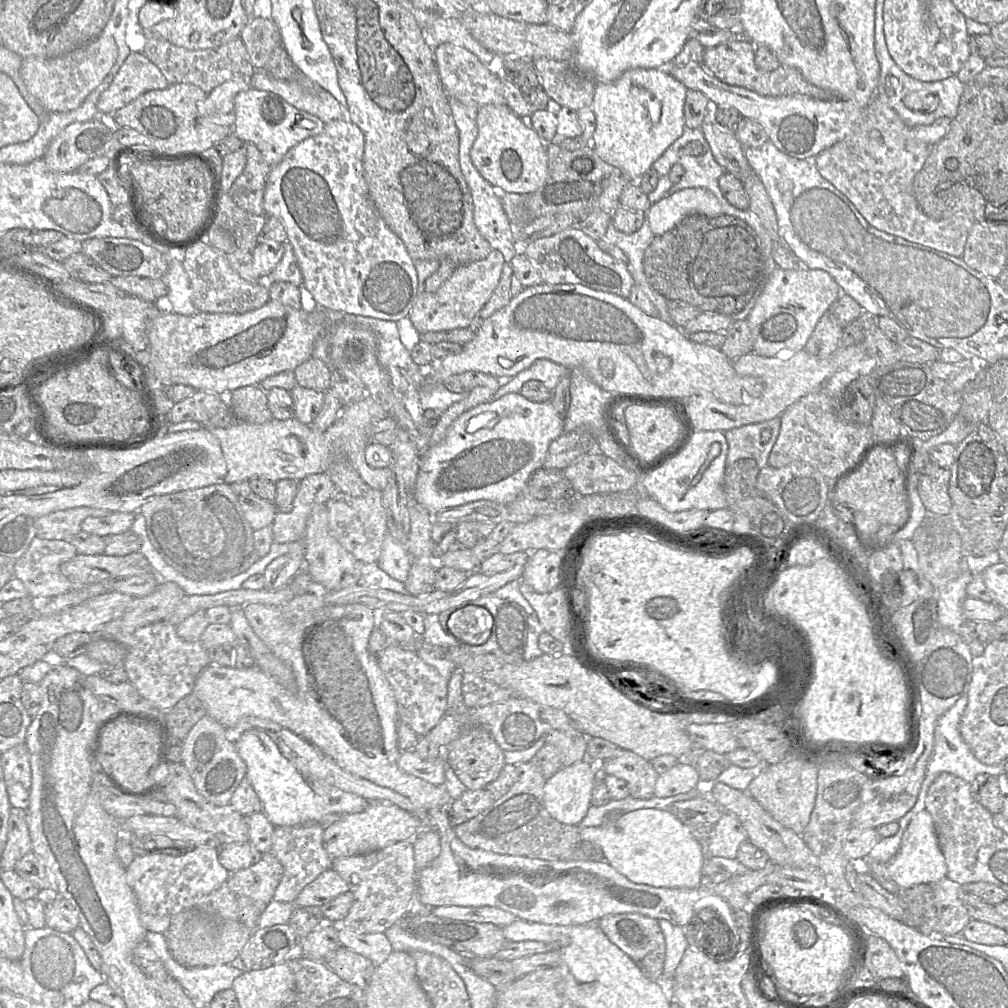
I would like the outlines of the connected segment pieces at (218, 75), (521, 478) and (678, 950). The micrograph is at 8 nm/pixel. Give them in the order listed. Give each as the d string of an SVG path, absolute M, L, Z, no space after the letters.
M148 34L143 54L159 68L169 85L191 84L206 94L227 81L249 81L256 71L240 38L213 49L188 50L175 46L161 37Z
M509 393L481 403L460 415L448 428L445 438L425 452L414 497L432 515L478 500L510 503L525 494L529 477L543 467L549 445L563 432L564 420L551 401L533 402L520 393Z
M659 919L659 926L663 932L666 943L666 955L663 967L662 979L659 980L666 987L667 991L671 987L671 980L680 964L683 955L690 945L691 923L686 927L677 926L671 922Z

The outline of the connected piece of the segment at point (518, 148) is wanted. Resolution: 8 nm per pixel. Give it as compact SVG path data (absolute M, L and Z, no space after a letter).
M507 105L480 106L476 117L477 138L470 156L480 174L500 193L532 193L548 175L546 144L526 119L517 116Z

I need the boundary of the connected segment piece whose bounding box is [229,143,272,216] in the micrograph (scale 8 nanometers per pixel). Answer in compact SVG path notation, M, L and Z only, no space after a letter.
M244 143L247 161L241 175L229 190L233 201L253 215L264 215L264 190L271 166L263 159L258 148L252 143Z

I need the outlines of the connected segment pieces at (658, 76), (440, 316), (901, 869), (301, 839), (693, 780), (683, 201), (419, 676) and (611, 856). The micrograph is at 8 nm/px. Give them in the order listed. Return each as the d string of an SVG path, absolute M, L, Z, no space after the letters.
M670 65L665 67L665 71L653 68L635 68L625 71L618 79L610 83L596 82L595 92L591 108L595 114L596 127L592 136L592 148L608 164L619 168L632 182L637 182L639 178L652 169L652 165L682 134L685 129L684 104L688 88L674 78L670 73Z
M492 250L482 260L456 266L452 275L436 292L420 290L408 315L413 326L420 333L448 332L469 327L496 289L505 264L502 252Z
M918 812L909 822L894 857L885 863L885 878L900 888L909 888L921 883L934 883L946 877L947 866L938 844L933 820L929 812Z
M307 823L298 826L277 826L274 829L274 841L270 852L283 866L283 876L277 886L273 899L294 904L296 897L306 885L321 873L331 868L333 860L323 846L323 833L327 825Z
M678 762L656 780L653 796L666 798L687 793L700 782L697 770L687 762Z
M687 188L653 203L646 211L646 220L654 236L660 236L690 214L716 217L723 212L718 199L709 190Z
M419 641L410 645L389 643L379 655L377 662L393 690L399 721L422 737L427 735L447 713L448 681L417 656L416 651L420 646Z
M639 809L598 827L580 826L580 838L597 845L603 852L604 861L634 883L683 889L697 888L701 884L705 848L693 837L690 828L667 809Z

